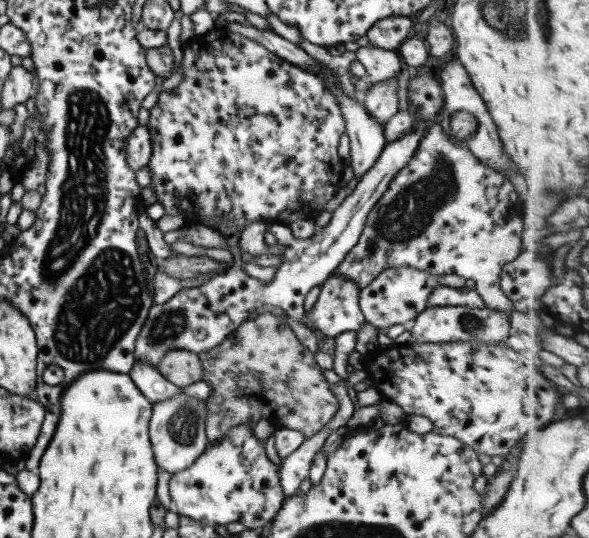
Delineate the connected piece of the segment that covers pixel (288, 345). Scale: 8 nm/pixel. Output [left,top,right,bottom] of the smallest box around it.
[197,311,339,443]

